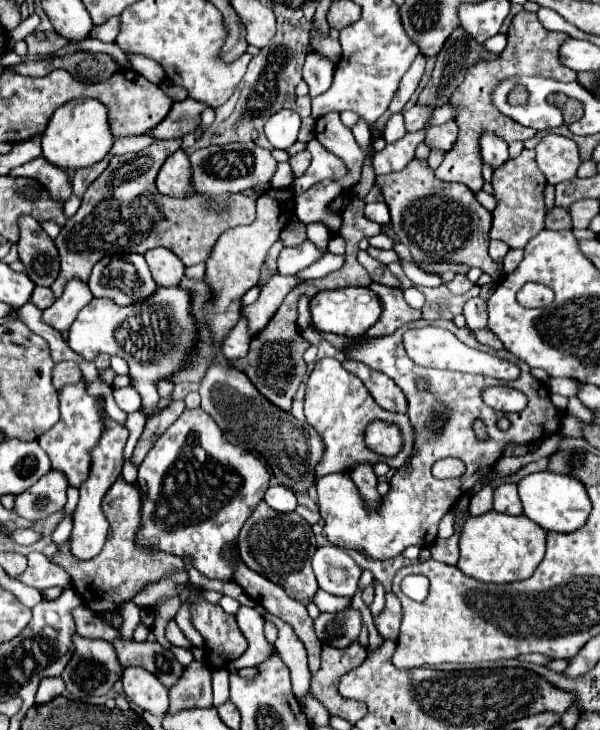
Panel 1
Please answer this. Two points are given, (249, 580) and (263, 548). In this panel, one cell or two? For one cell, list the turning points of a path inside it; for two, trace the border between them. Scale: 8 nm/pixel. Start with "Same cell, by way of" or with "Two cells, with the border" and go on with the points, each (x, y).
Two cells, with the border (236, 550), (241, 561), (244, 561), (249, 569), (280, 585), (291, 597), (294, 597), (306, 606)

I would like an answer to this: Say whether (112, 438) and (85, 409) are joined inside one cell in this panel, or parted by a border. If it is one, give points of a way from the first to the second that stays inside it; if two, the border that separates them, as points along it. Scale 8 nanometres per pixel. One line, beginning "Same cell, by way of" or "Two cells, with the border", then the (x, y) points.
Two cells, with the border (78, 488), (90, 475), (92, 452), (103, 436), (103, 431), (106, 427), (105, 418), (107, 416)

